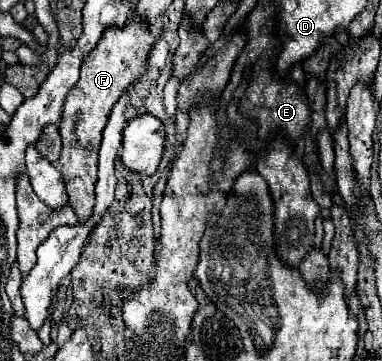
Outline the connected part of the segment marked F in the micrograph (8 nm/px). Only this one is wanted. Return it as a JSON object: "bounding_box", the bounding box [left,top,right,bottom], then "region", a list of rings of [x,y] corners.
{"bounding_box":[58,18,156,222],"region":[[[130,18],[124,28],[110,28],[100,38],[98,46],[84,58],[80,80],[68,92],[62,120],[58,124],[62,136],[60,172],[68,192],[68,202],[74,208],[78,222],[86,222],[94,210],[94,182],[98,168],[98,146],[102,130],[108,122],[108,114],[116,100],[126,92],[146,70],[146,54],[154,46],[156,38],[150,34],[148,26],[138,18]]]}

